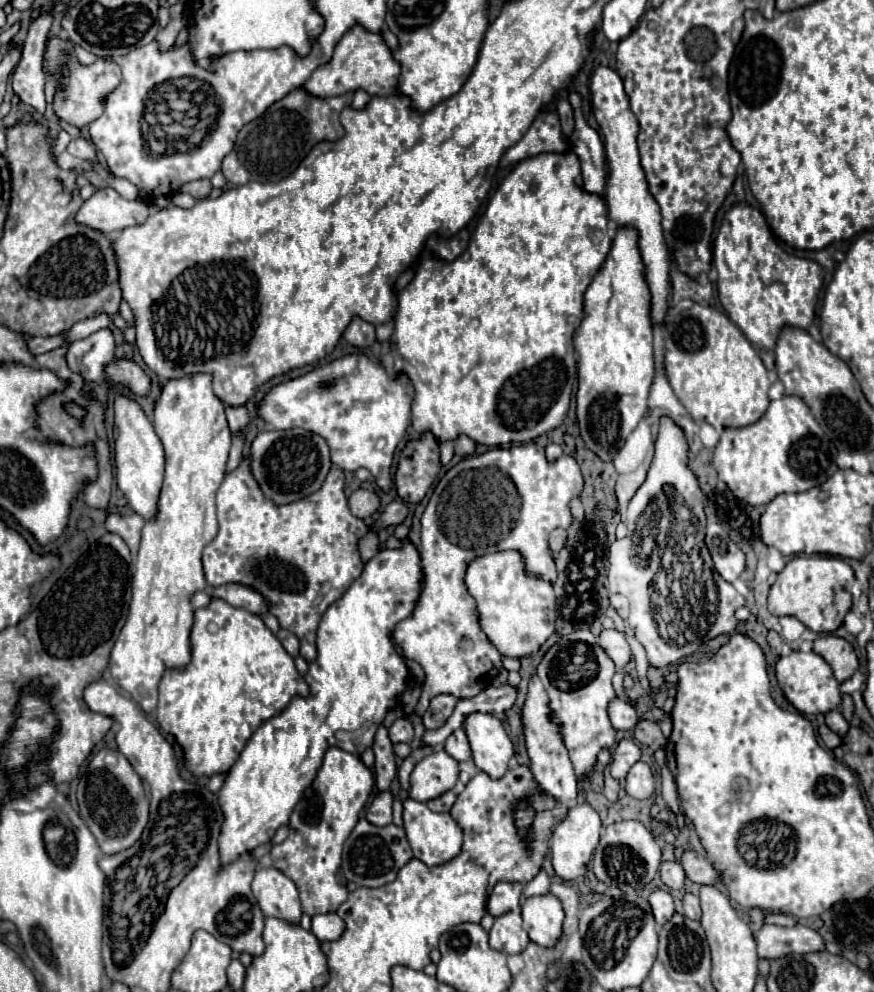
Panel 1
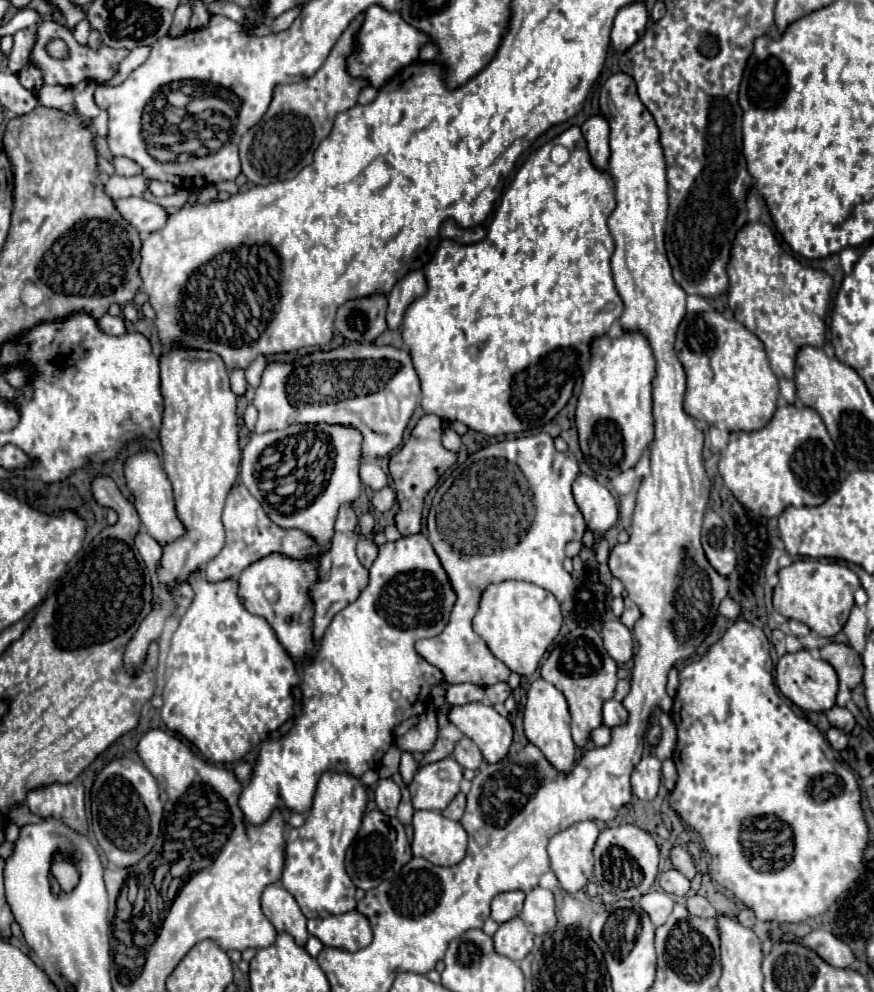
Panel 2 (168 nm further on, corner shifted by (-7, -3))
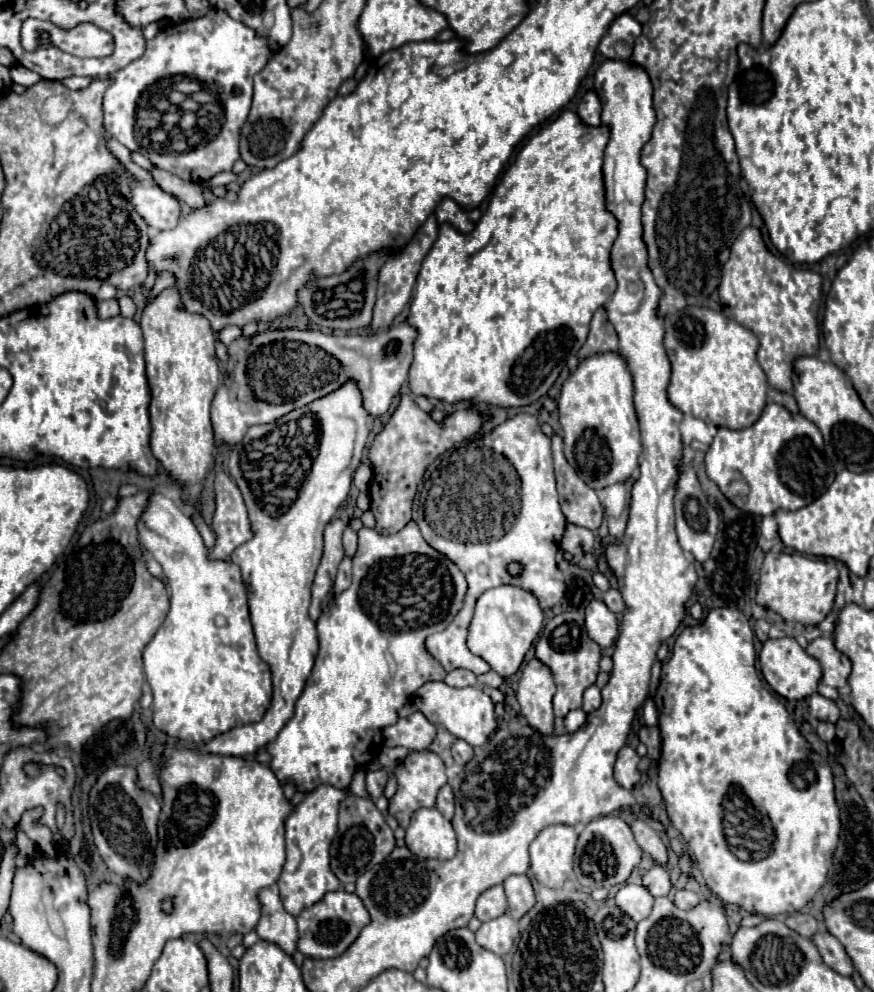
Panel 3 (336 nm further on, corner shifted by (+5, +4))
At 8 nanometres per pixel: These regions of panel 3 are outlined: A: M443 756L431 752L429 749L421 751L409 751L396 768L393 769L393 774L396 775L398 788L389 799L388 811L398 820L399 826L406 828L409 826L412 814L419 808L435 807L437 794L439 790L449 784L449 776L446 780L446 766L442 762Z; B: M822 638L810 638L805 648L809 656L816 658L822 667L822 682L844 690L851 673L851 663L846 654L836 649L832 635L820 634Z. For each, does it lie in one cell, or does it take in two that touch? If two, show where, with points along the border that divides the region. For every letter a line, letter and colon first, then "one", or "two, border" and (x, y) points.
A: one
B: one

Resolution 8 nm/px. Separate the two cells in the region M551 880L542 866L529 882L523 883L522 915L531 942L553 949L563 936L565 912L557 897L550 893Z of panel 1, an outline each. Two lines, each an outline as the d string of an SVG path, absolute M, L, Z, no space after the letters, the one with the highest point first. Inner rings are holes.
M542 866L538 873L529 882L523 883L522 897L524 899L533 899L537 896L546 896L550 894L551 880L548 873Z
M553 894L522 899L520 913L531 942L553 949L563 936L565 912L560 900Z

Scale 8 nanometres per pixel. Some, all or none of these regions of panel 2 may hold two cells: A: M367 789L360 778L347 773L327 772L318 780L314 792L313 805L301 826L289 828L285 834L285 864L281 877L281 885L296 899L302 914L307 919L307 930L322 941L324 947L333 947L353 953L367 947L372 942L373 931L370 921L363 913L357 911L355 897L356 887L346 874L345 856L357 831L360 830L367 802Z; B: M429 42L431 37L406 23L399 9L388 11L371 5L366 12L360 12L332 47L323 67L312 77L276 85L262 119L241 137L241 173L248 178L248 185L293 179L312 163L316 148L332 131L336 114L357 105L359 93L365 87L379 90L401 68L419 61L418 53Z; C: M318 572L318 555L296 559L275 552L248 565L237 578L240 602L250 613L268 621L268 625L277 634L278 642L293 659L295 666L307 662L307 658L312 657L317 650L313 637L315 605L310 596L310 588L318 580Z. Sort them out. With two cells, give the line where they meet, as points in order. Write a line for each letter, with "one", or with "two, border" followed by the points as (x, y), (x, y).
A: two, border (355, 909), (331, 914), (307, 920)
B: two, border (365, 12), (346, 69), (354, 76), (364, 77), (371, 85)
C: one

